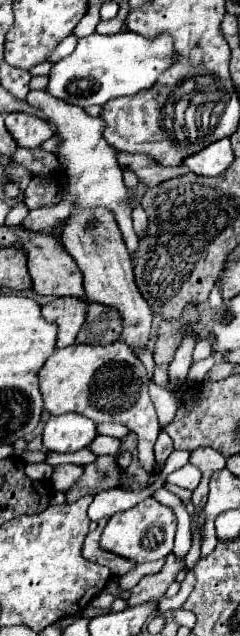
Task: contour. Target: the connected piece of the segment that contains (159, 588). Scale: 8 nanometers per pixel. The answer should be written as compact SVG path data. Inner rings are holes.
M173 552L165 558L161 572L143 576L137 586L131 590L131 598L127 600L129 606L143 604L147 600L159 600L167 588L175 582L175 576L185 568L185 558L177 558Z

